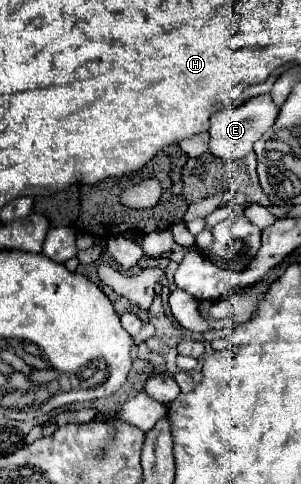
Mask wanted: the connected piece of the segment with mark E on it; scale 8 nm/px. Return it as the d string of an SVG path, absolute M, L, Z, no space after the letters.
M264 94L264 96L256 96L252 100L248 100L246 104L234 108L234 110L218 110L210 116L210 152L218 158L230 158L230 160L236 160L236 158L242 158L246 156L254 142L274 124L276 116L278 116L278 106L272 102L270 94Z

